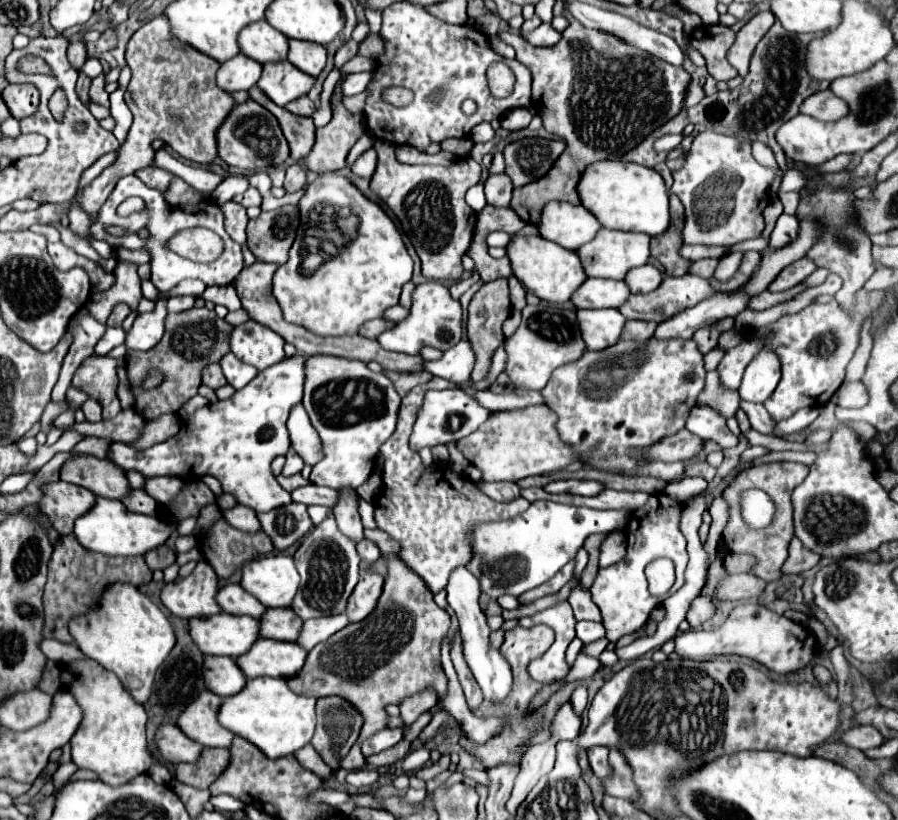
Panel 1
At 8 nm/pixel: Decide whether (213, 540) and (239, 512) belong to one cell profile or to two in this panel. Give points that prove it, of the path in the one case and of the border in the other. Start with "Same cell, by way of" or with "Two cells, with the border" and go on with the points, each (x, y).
Two cells, with the border (222, 517), (225, 517), (225, 520), (233, 528), (236, 528), (237, 530), (244, 532), (245, 534), (254, 534), (258, 533), (258, 531), (262, 531)

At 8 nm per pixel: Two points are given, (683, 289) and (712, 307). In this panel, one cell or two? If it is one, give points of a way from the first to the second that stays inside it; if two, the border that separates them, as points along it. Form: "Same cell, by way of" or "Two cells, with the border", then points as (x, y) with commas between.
Two cells, with the border (658, 323), (676, 317), (683, 310), (692, 308), (699, 304), (699, 302), (713, 297), (716, 292)

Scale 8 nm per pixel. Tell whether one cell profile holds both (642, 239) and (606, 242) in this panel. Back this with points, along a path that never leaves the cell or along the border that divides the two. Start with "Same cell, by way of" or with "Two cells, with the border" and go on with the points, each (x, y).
Same cell, by way of (623, 242)

